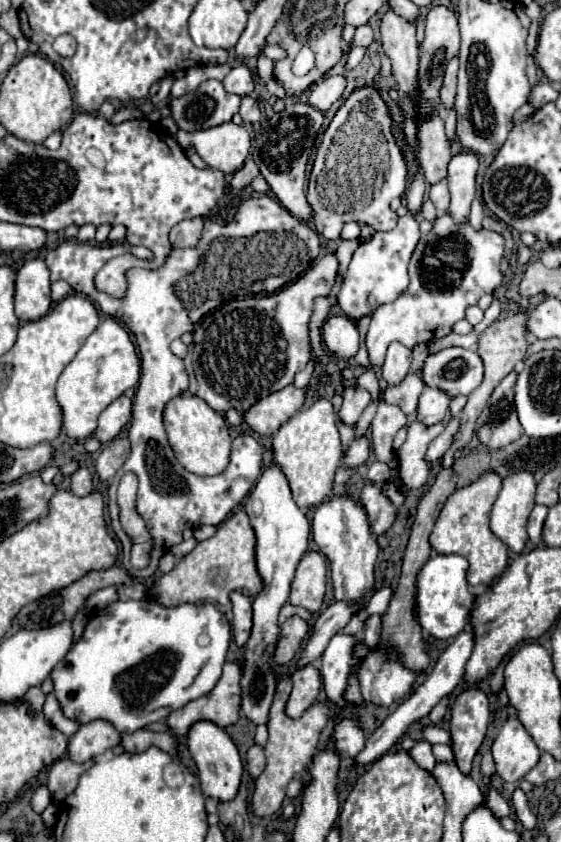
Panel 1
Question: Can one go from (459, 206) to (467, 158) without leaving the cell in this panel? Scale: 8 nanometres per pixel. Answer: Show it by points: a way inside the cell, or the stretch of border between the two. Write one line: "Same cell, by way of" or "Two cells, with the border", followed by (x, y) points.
Same cell, by way of (462, 182)

